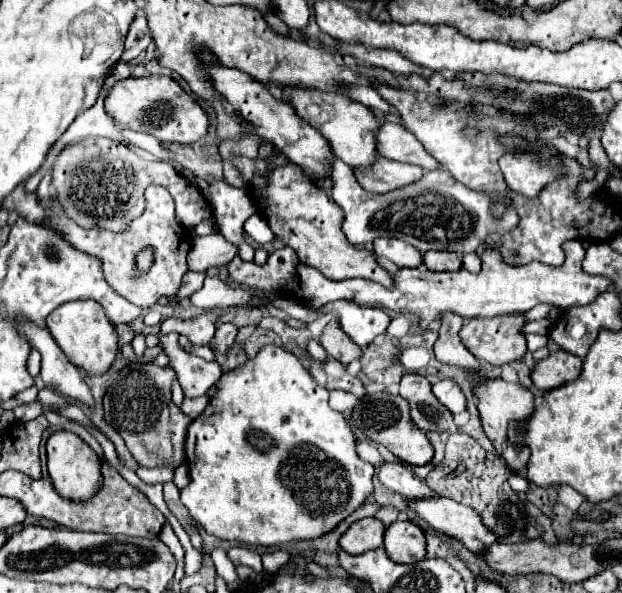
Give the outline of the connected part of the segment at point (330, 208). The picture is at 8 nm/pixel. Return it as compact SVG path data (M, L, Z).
M287 165L287 167L279 167L279 171L269 171L267 177L267 187L263 191L259 191L259 195L255 195L255 191L251 191L251 195L257 201L259 211L267 217L269 227L273 229L275 237L281 239L285 245L289 245L301 263L315 267L317 271L321 271L327 279L331 281L343 281L343 279L353 279L353 277L361 277L361 279L369 279L375 283L381 283L383 287L393 287L393 277L389 271L385 271L373 253L369 253L363 247L355 247L351 243L347 243L347 237L341 231L341 223L343 223L343 211L341 207L337 207L337 203L331 199L329 193L325 191L315 191L315 185L311 183L311 179L299 171L297 165Z

